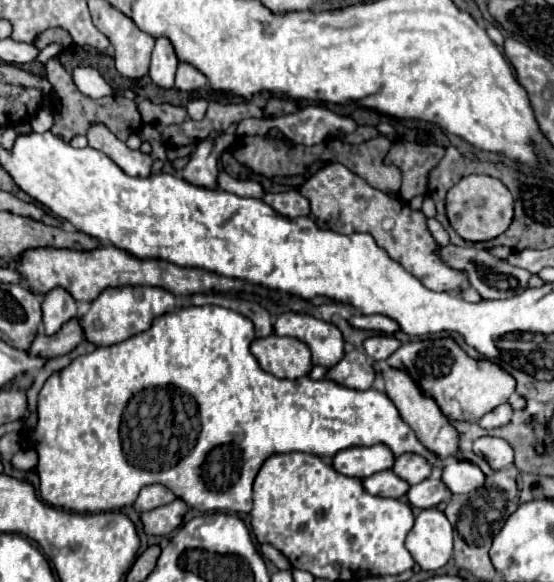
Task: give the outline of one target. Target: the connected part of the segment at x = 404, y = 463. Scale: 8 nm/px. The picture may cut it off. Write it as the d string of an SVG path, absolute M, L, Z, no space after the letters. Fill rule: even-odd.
M401 454L401 456L397 456L391 470L409 484L417 484L417 482L431 476L429 462L419 454Z

